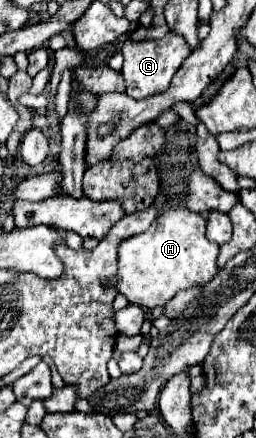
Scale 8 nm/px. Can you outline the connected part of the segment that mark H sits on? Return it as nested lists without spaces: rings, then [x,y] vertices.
[[[172,209],[172,211],[162,213],[148,227],[148,231],[124,239],[118,247],[118,273],[114,277],[116,293],[122,293],[132,305],[154,309],[158,305],[166,305],[182,289],[190,289],[194,285],[210,283],[212,277],[218,273],[218,267],[216,267],[218,245],[208,241],[204,231],[206,231],[206,221],[202,215],[192,213],[188,209]]]

